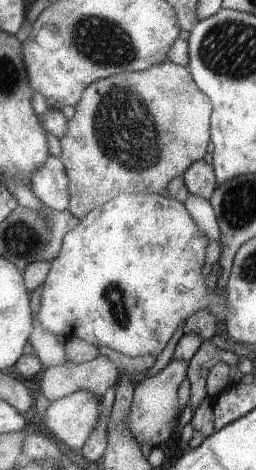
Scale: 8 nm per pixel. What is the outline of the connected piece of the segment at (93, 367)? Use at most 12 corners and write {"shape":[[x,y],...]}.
{"shape":[[102,354],[43,370],[51,402],[80,390],[102,397],[122,376]]}

